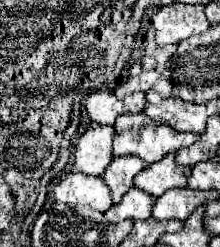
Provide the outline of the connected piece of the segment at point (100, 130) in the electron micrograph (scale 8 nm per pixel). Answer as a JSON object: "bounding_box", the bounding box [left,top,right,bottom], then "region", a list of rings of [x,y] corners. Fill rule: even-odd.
{"bounding_box":[74,127,112,175],"region":[[[88,127],[74,145],[74,167],[86,175],[102,175],[112,161],[112,127]]]}

